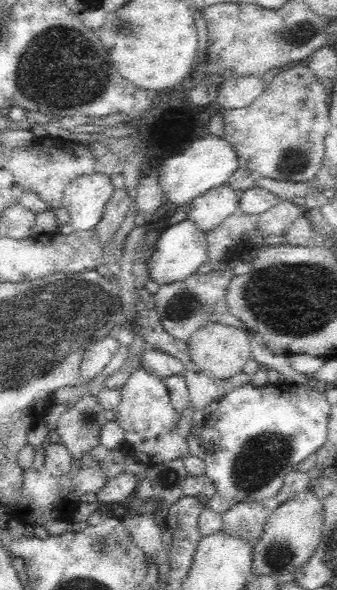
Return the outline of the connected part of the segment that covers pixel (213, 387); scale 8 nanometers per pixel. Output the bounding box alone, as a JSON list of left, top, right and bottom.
[179,371,251,439]

